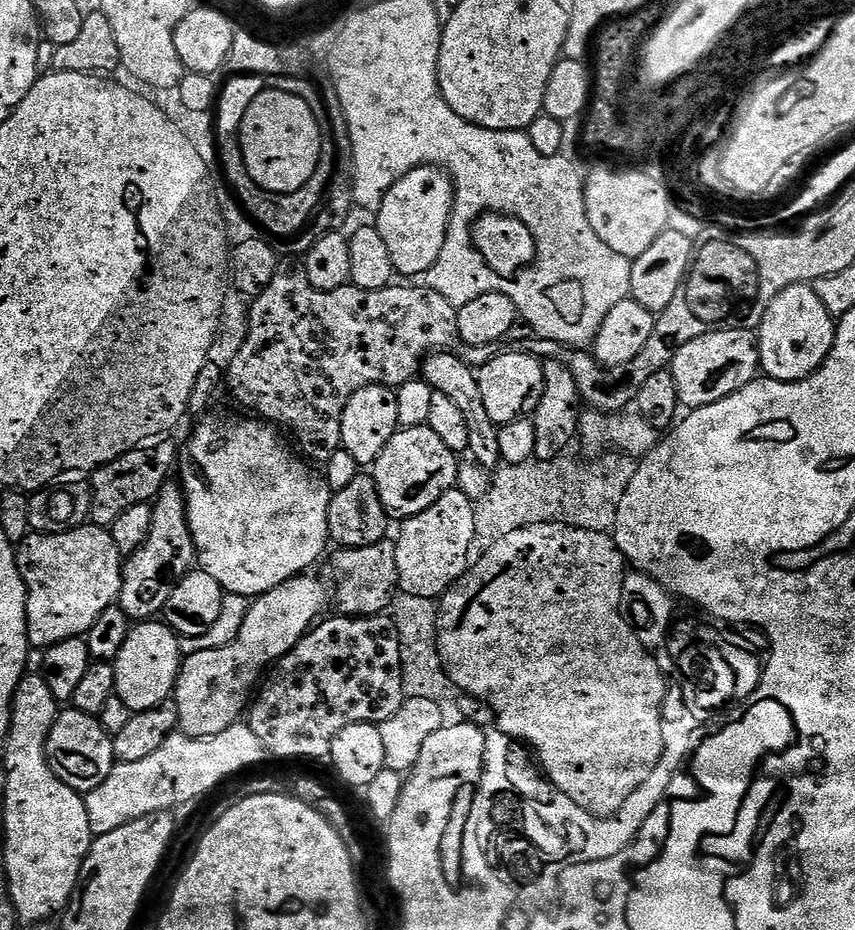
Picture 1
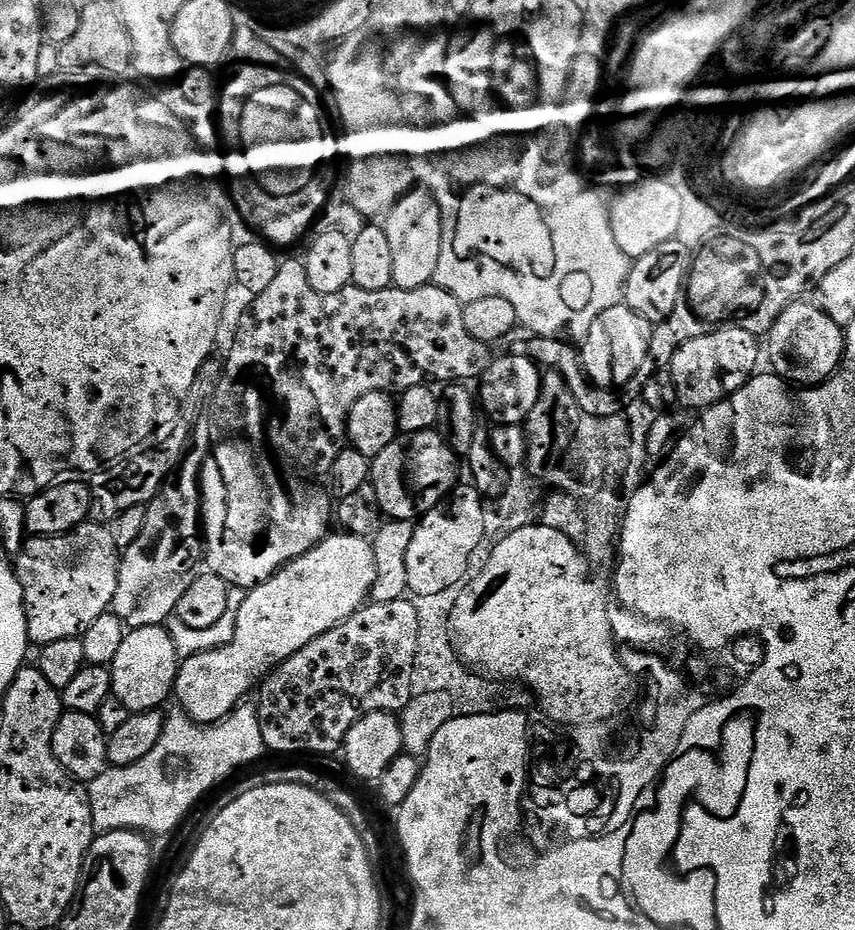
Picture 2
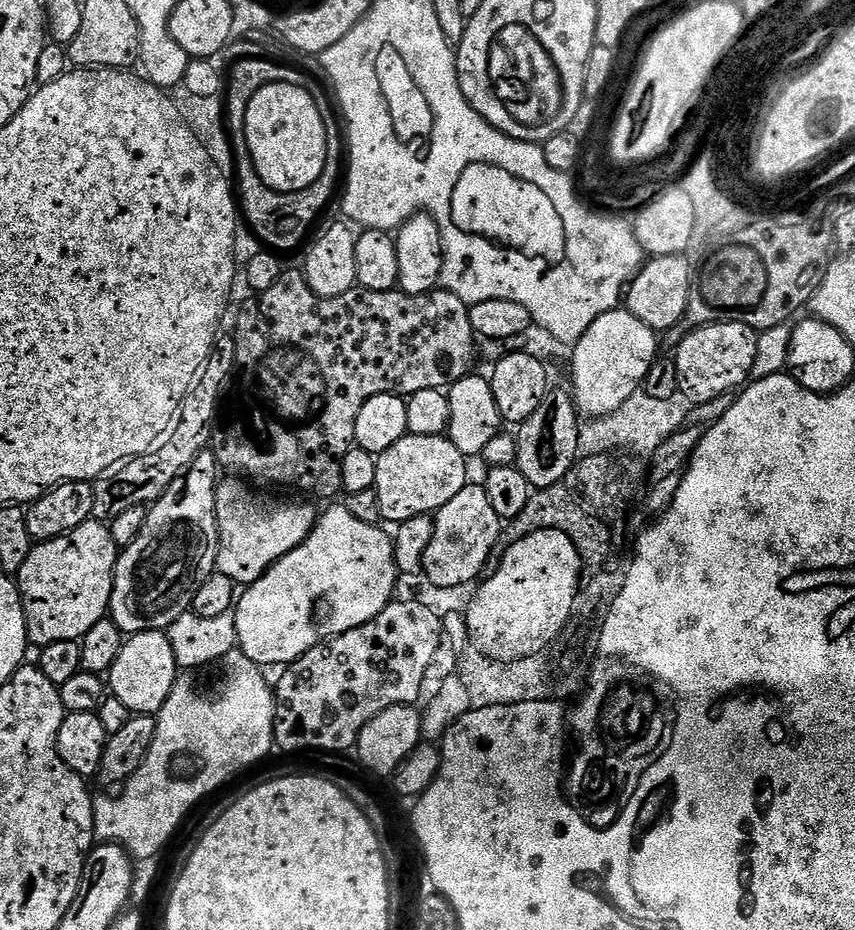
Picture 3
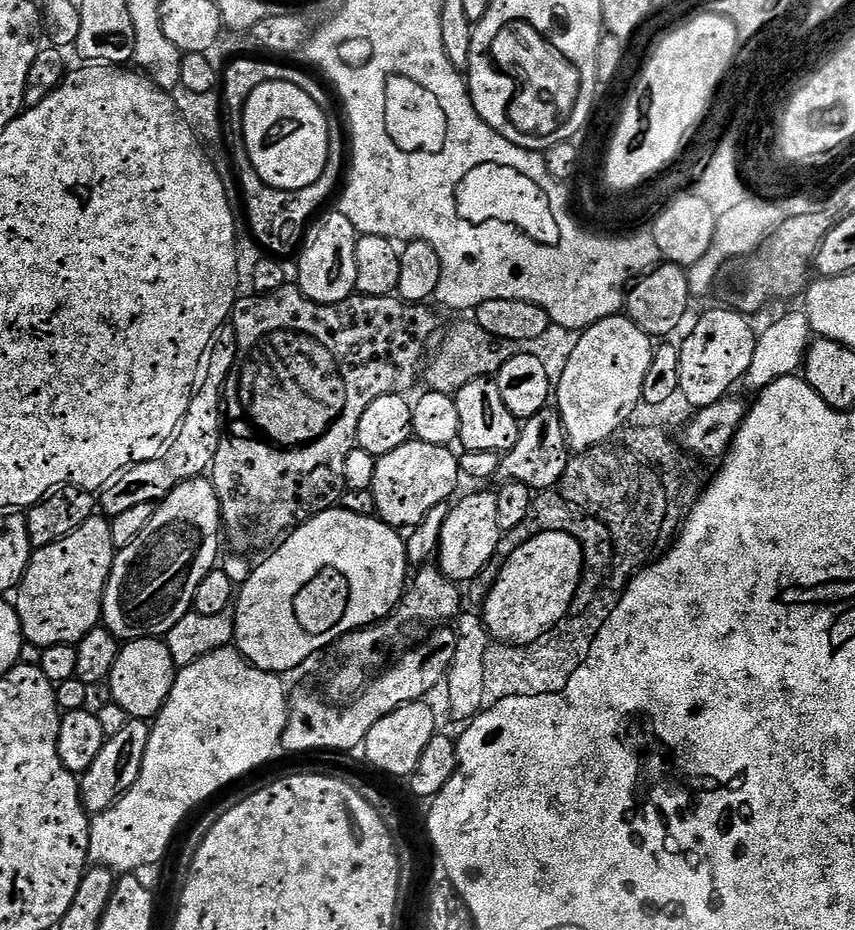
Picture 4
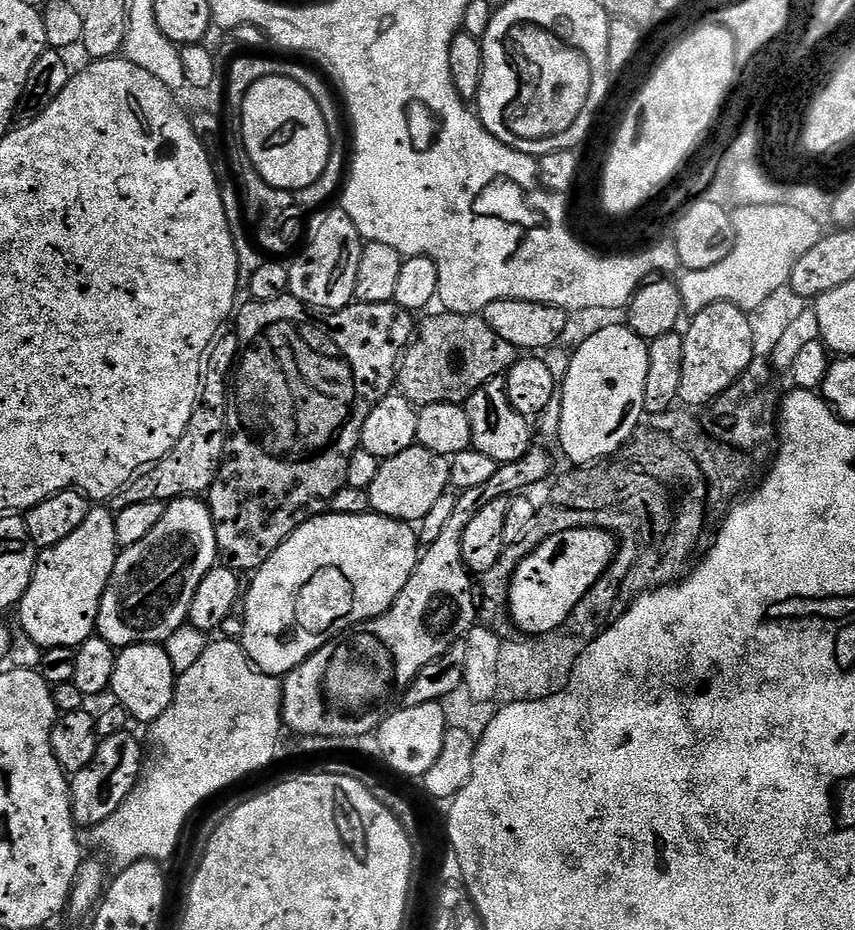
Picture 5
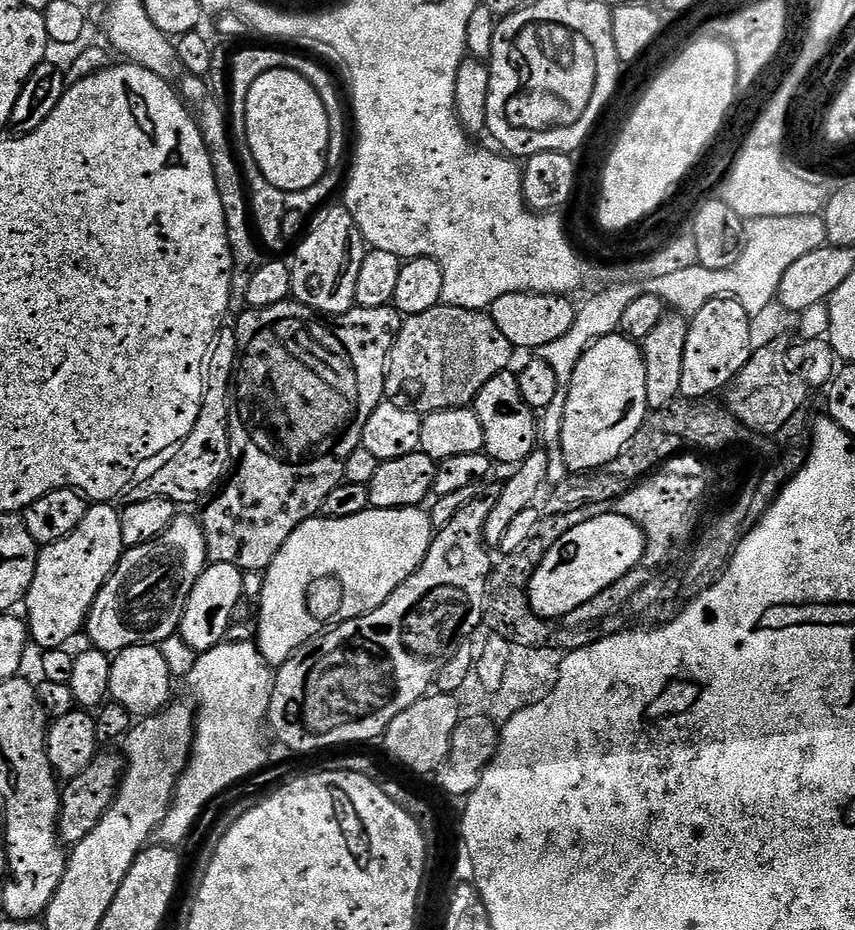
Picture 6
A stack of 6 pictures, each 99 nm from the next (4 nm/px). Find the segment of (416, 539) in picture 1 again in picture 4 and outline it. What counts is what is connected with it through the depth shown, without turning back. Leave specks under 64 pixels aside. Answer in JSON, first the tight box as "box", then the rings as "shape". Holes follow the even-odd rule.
{"box":[438,492,501,582],"shape":[[[472,492],[469,496],[462,496],[449,507],[446,522],[442,522],[438,549],[438,567],[441,574],[457,582],[473,580],[478,570],[482,570],[482,566],[486,566],[486,562],[490,562],[490,558],[497,555],[501,535],[498,526],[498,502],[493,493]]]}

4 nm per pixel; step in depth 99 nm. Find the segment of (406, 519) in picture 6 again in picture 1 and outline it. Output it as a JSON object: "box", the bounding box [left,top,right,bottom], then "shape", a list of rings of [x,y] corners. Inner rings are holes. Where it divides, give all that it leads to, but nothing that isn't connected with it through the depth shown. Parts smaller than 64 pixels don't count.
{"box":[174,574,330,736],"shape":[[[312,574],[295,576],[282,586],[255,597],[249,603],[242,628],[232,642],[221,648],[198,650],[197,653],[185,655],[180,662],[180,673],[176,679],[174,693],[180,719],[179,731],[186,736],[217,736],[222,734],[222,730],[237,723],[245,715],[246,709],[253,699],[254,689],[261,683],[260,672],[267,673],[270,666],[280,661],[310,631],[321,615],[319,612],[327,604],[330,604],[330,592],[329,589],[328,592],[324,589],[322,581],[315,580]]]}

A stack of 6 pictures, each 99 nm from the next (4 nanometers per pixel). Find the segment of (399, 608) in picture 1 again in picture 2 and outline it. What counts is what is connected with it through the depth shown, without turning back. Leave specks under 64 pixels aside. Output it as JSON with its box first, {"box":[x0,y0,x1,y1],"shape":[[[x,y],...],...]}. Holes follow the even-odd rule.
{"box":[411,589,501,716],"shape":[[[455,589],[442,591],[441,594],[416,595],[412,604],[419,610],[419,648],[415,656],[414,676],[411,678],[412,696],[425,694],[450,693],[455,701],[466,706],[465,715],[477,716],[480,713],[493,712],[499,699],[501,683],[488,679],[471,669],[459,659],[451,634],[452,612],[460,599]]]}

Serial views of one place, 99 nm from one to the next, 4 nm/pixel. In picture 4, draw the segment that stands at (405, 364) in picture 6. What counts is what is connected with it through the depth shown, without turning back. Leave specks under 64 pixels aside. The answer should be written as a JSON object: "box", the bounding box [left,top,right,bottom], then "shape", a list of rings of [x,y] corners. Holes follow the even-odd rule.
{"box":[426,320,522,396],"shape":[[[462,320],[446,334],[440,348],[426,370],[426,385],[431,391],[454,396],[467,382],[490,378],[500,372],[511,358],[522,353],[522,342],[514,339],[496,338],[487,334],[475,320]]]}

